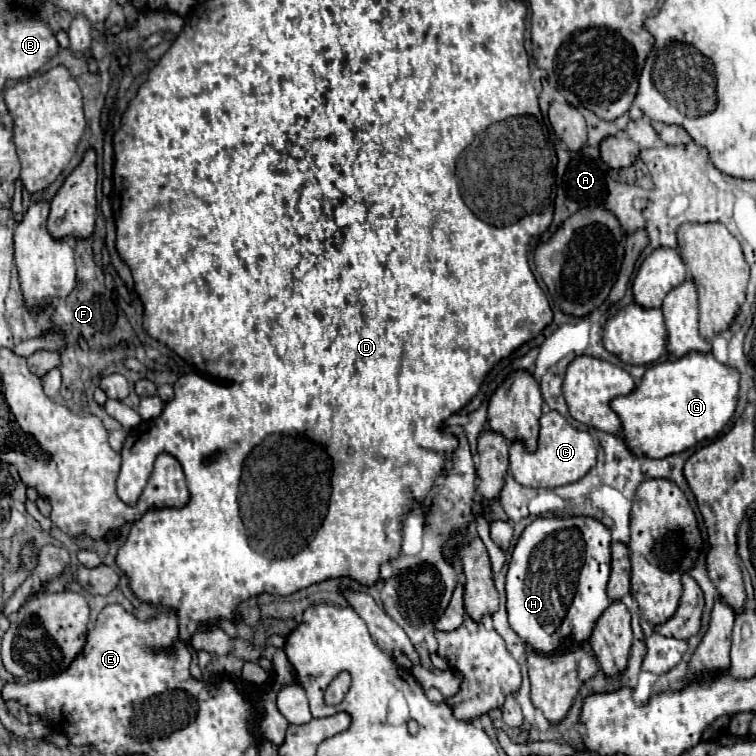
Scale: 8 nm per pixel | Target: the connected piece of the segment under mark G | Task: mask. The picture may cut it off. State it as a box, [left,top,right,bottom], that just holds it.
[611,353,739,459]

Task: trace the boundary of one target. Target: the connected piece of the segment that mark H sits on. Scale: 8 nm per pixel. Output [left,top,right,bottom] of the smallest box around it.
[507,517,611,655]

